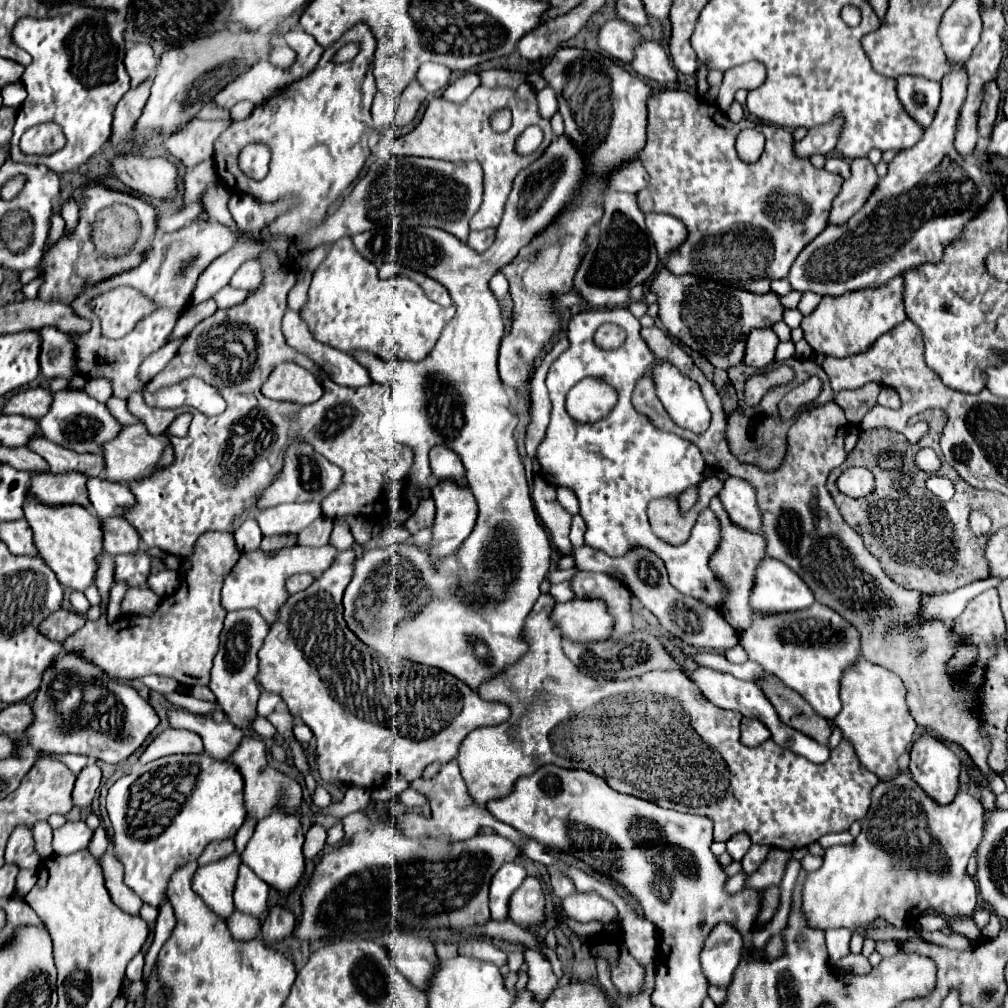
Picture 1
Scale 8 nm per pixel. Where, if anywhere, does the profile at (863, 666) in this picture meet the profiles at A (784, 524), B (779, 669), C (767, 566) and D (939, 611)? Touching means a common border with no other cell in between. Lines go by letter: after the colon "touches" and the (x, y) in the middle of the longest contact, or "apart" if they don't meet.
A: touches (901, 681)
B: touches (839, 686)
C: apart
D: apart

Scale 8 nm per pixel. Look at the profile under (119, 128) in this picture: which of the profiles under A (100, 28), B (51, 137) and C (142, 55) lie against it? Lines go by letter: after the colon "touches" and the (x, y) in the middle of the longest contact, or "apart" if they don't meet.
A: touches (113, 115)
B: apart
C: touches (141, 82)

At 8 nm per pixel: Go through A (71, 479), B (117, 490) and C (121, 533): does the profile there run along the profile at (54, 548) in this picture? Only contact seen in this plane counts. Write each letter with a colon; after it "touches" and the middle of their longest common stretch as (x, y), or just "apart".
A: touches (59, 504)
B: touches (94, 513)
C: touches (102, 535)

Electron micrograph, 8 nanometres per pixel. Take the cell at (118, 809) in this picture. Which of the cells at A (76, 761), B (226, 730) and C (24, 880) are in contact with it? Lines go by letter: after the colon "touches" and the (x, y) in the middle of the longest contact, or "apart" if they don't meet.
A: apart
B: touches (215, 759)
C: apart

